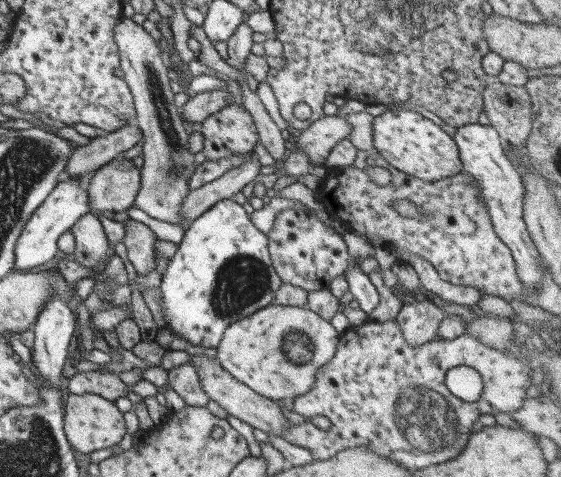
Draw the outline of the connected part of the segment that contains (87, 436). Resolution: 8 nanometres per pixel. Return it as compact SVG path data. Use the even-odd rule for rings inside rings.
M83 393L82 395L68 394L63 414L63 433L71 449L85 455L91 452L111 448L117 445L126 433L126 425L120 410L114 402L106 398Z

